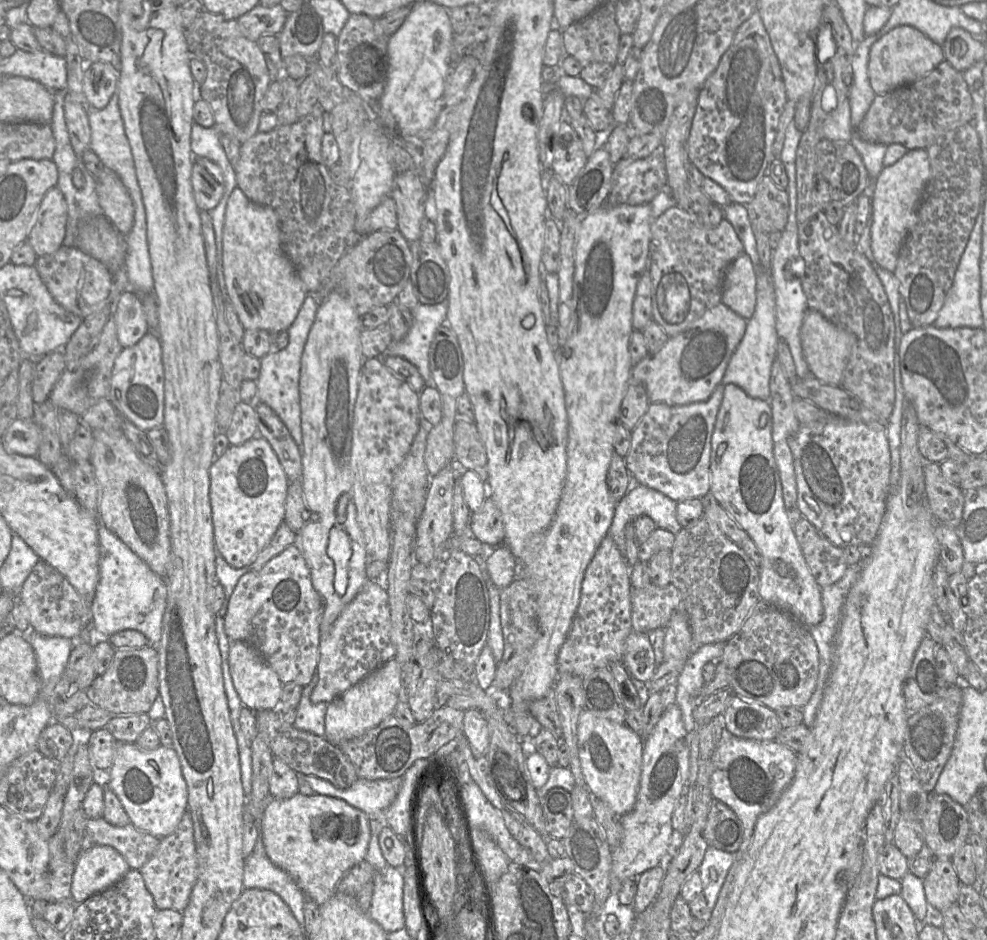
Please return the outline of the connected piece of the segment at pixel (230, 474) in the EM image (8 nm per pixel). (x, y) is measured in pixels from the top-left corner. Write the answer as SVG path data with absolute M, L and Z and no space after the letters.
M256 435L243 444L230 445L219 458L214 458L209 475L209 496L216 551L235 569L249 567L284 522L285 503L290 482L271 445L260 435Z

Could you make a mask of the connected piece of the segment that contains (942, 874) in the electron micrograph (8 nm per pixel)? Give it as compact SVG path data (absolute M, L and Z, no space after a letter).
M936 858L923 879L927 902L940 911L957 904L960 885L961 882L949 858Z

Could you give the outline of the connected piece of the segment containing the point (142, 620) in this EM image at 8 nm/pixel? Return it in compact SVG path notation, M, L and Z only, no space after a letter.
M100 524L98 528L98 543L100 549L99 580L91 604L94 634L108 640L110 636L120 631L135 630L147 638L149 646L156 648L161 640L162 619L166 608L165 579L156 575L141 558L103 524Z

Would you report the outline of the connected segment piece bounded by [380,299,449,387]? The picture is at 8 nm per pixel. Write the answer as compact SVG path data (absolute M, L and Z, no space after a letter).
M449 302L435 305L421 304L410 310L413 316L412 326L399 342L391 345L380 357L397 356L413 364L428 387L435 387L429 366L429 351L437 330L447 324Z

